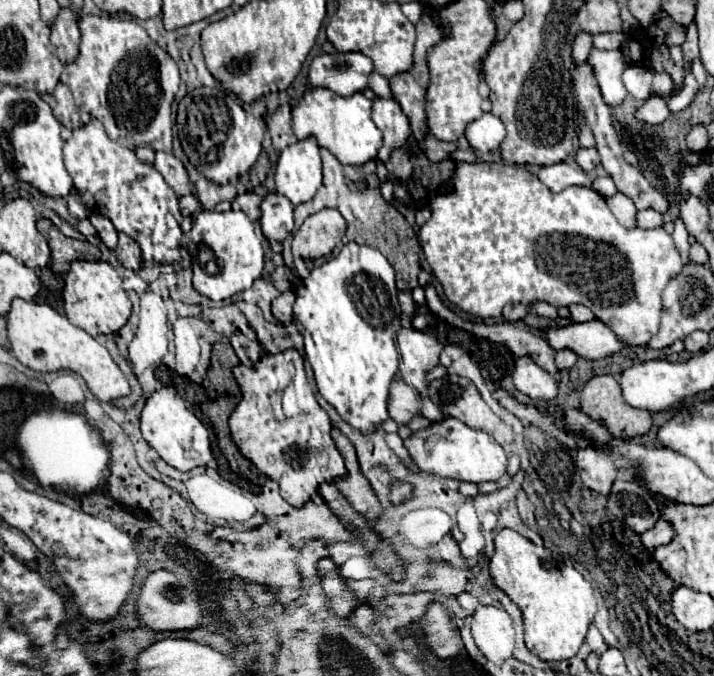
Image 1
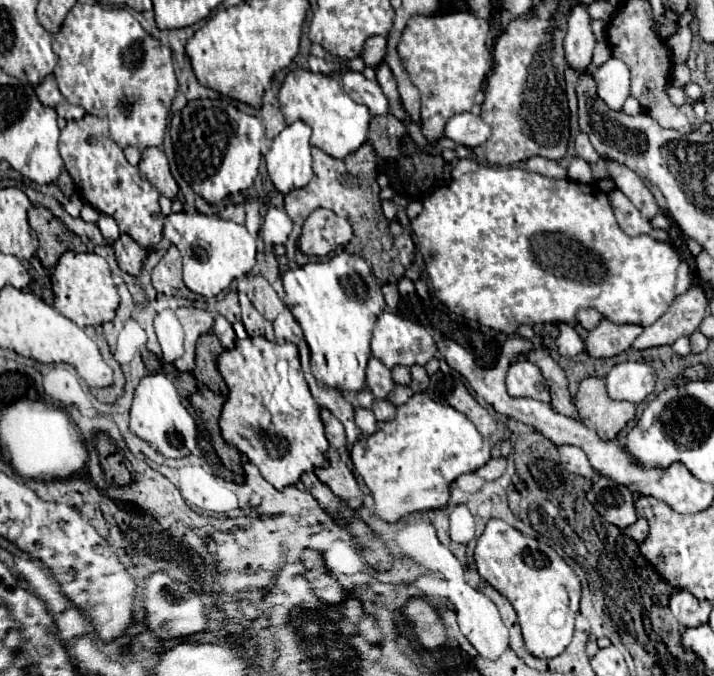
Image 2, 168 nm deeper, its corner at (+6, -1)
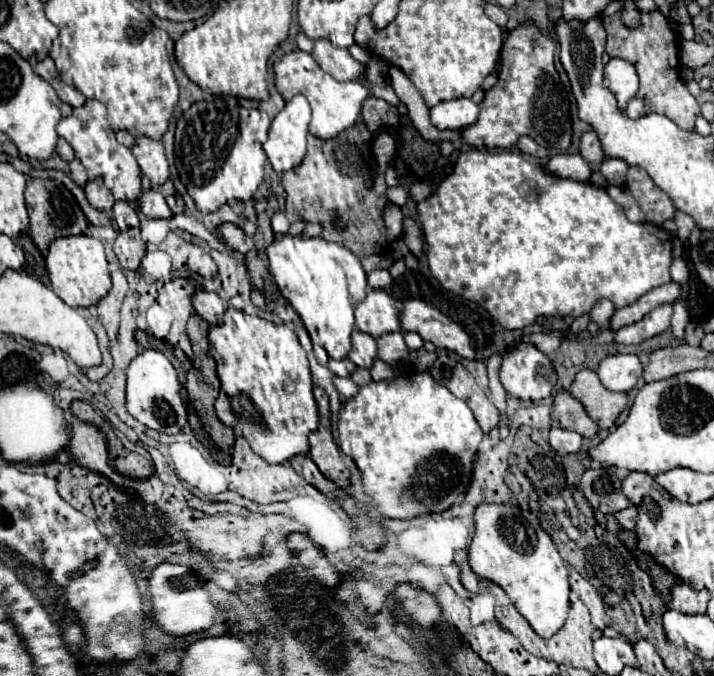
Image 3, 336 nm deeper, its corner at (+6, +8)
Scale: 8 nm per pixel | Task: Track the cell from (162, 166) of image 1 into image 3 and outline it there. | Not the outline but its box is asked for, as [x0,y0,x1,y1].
[130,136,168,186]

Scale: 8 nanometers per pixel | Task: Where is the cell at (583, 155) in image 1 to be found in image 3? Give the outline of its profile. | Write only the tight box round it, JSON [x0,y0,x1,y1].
[546,154,592,182]

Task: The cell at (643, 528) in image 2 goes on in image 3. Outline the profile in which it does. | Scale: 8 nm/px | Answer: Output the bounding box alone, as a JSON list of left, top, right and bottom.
[614,506,636,530]

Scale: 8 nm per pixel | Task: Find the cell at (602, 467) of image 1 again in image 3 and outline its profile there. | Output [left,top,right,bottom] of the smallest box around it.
[550,426,582,454]

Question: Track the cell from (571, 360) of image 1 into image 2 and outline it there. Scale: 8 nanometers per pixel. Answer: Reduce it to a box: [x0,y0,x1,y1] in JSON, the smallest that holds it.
[556,323,584,357]

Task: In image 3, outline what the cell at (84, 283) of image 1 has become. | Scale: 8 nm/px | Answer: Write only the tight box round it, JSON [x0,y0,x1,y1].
[46,234,112,308]

